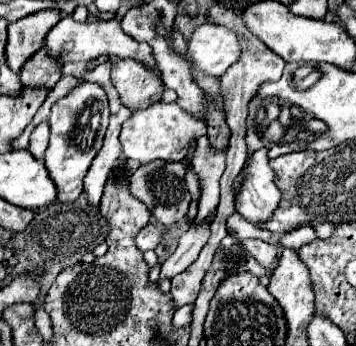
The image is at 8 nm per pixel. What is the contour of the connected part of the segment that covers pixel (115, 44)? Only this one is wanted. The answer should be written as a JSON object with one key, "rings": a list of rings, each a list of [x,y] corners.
{"rings":[[[64,17],[58,21],[56,27],[48,33],[48,45],[46,45],[50,57],[54,57],[58,63],[72,63],[72,61],[82,61],[88,63],[90,59],[96,59],[102,53],[120,57],[120,59],[134,59],[142,65],[146,65],[152,71],[158,71],[156,61],[152,57],[152,47],[148,43],[140,43],[126,35],[120,27],[118,21],[86,21],[86,23],[76,23],[72,17]]]}

